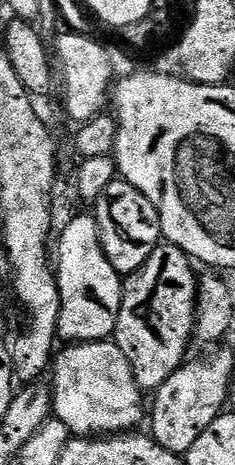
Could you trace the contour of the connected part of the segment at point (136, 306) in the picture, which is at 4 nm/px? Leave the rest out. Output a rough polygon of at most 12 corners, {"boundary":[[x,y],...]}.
{"boundary":[[159,243],[125,277],[113,343],[143,393],[187,359],[199,281]]}

